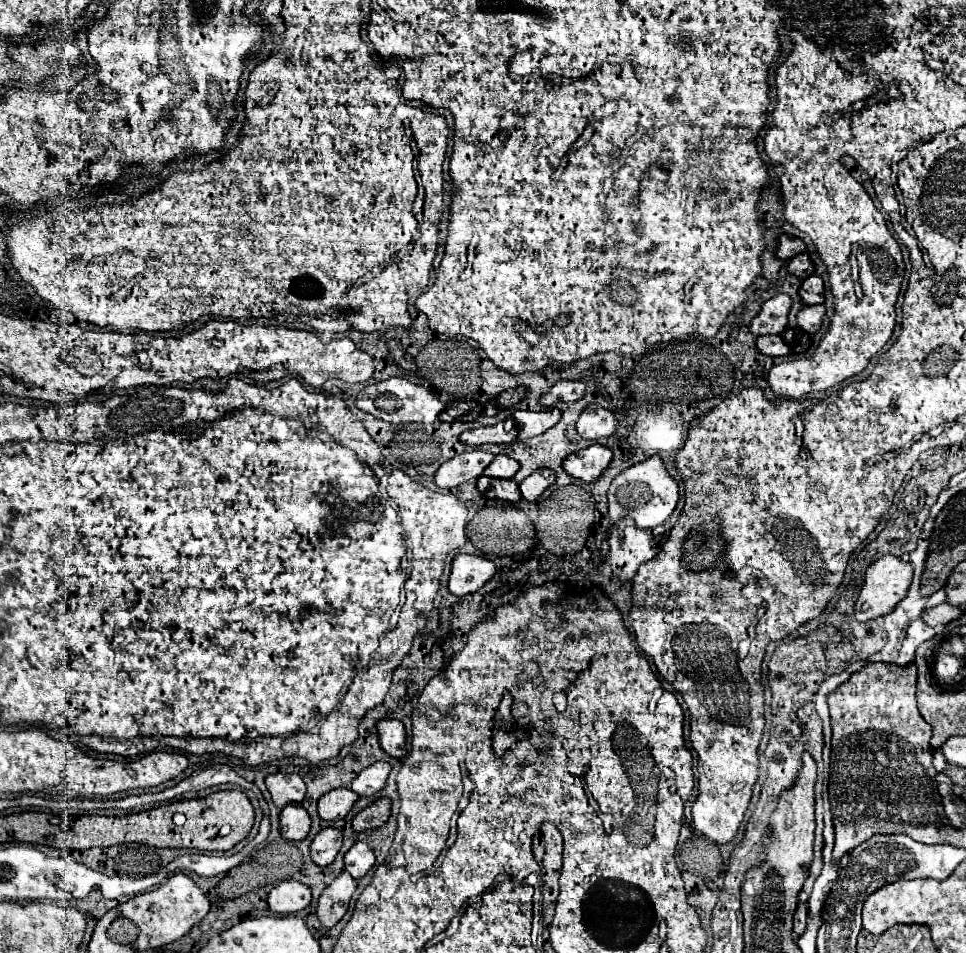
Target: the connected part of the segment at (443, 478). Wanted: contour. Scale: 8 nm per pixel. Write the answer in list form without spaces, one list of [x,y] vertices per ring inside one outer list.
[[[482,449],[456,455],[438,469],[434,481],[442,489],[452,489],[466,481],[476,481],[484,473],[486,465],[490,465],[492,459],[494,455]]]

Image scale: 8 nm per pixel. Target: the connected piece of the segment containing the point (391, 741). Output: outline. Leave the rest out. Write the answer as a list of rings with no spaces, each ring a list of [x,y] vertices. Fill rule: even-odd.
[[[382,719],[378,721],[378,733],[380,733],[380,745],[390,757],[406,755],[406,729],[402,721]]]

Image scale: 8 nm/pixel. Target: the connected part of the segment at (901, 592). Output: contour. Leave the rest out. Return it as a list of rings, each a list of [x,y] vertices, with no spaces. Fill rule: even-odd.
[[[884,555],[866,571],[866,583],[856,601],[856,619],[872,621],[894,611],[910,589],[914,567],[894,555]]]

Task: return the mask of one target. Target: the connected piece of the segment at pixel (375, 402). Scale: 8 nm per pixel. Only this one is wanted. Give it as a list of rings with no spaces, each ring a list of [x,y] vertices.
[[[392,377],[388,381],[380,381],[374,385],[368,385],[358,397],[356,397],[358,409],[364,413],[370,413],[382,421],[388,423],[434,423],[438,419],[438,413],[446,409],[446,403],[442,403],[432,391],[424,389],[422,385],[414,385],[402,377]]]

